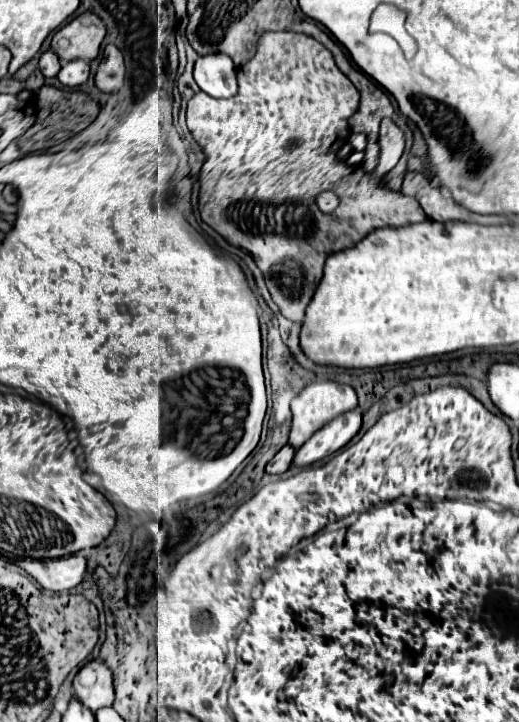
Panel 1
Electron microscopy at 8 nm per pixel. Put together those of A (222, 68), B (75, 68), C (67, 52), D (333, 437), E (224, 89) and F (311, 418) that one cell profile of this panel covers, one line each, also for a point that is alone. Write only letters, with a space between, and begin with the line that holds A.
A E
B
C
D
F

